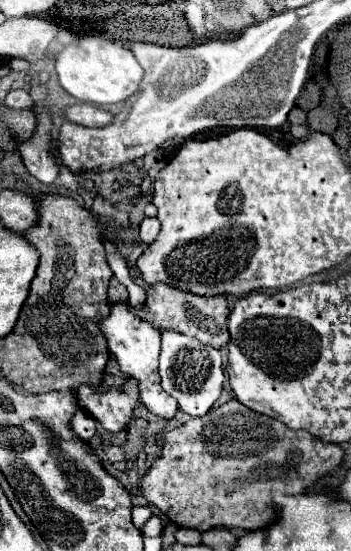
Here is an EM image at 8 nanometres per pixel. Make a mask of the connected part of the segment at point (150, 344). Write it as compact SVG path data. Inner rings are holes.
M116 303L112 305L110 315L100 323L100 329L104 329L106 339L108 339L108 349L114 353L120 371L138 381L138 393L142 405L152 411L154 415L162 419L174 419L178 407L176 401L160 387L160 375L158 375L158 355L160 355L160 333L150 325L144 323L142 319L136 319L136 315L130 313L126 303Z

